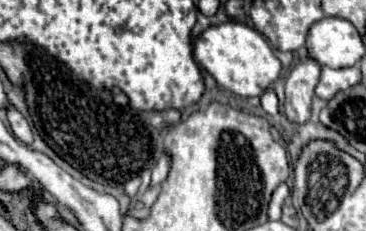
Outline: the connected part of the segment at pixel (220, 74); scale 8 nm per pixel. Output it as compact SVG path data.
M225 22L211 26L197 38L193 56L217 80L219 86L243 98L261 96L281 74L281 62L269 48L267 40L247 24Z

